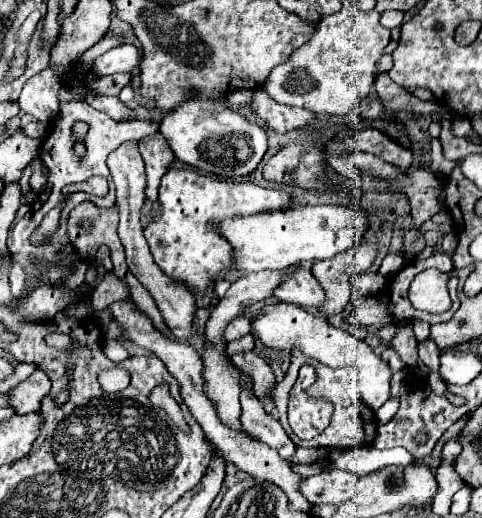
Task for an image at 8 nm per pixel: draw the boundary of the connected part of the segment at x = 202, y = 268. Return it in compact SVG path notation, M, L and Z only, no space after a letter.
M170 169L160 181L158 201L160 209L154 221L144 229L150 253L166 275L182 281L192 293L196 293L210 289L214 277L232 275L230 245L210 229L210 223L224 217L282 209L290 201L290 195L276 189L262 189L254 183L218 181L208 175L198 175L192 169Z

